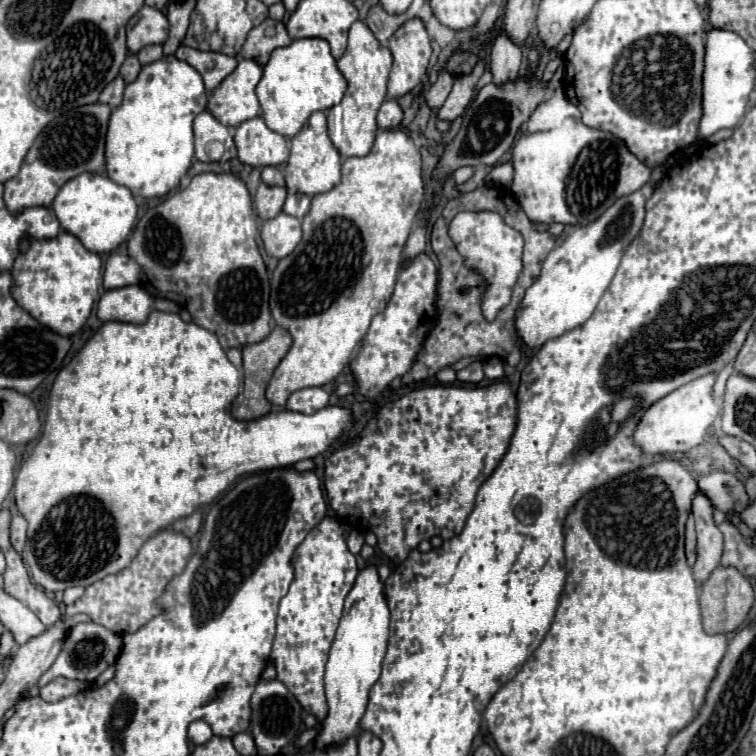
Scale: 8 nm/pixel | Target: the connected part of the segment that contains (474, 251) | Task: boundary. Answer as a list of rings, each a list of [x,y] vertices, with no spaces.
[[[490,210],[480,212],[458,212],[450,222],[450,236],[456,250],[464,256],[464,264],[468,268],[480,272],[486,280],[486,290],[482,296],[482,312],[486,320],[494,320],[496,314],[510,302],[512,288],[522,272],[522,246],[524,238],[512,226],[504,222],[504,218]]]

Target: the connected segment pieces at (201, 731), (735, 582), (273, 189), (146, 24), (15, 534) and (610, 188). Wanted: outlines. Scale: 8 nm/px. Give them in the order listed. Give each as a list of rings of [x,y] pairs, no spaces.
[[[196,720],[196,722],[192,722],[188,726],[188,738],[194,744],[204,744],[204,742],[208,742],[212,738],[212,730],[204,720]]]
[[[718,566],[708,580],[700,586],[700,608],[702,608],[702,622],[708,634],[728,634],[736,630],[748,616],[754,604],[754,588],[746,576],[742,576],[736,568]]]
[[[260,184],[254,196],[254,208],[262,220],[270,220],[282,212],[282,204],[286,200],[286,188]]]
[[[144,6],[126,26],[126,40],[128,50],[132,54],[138,54],[144,46],[150,44],[164,44],[168,38],[168,20],[164,12]]]
[[[16,514],[12,518],[12,524],[10,524],[10,542],[12,542],[14,550],[18,554],[22,554],[24,544],[26,544],[26,520],[20,514]]]
[[[556,90],[554,96],[542,102],[530,116],[526,132],[512,148],[512,166],[514,184],[510,190],[526,212],[526,216],[538,224],[590,224],[592,220],[600,218],[618,198],[642,188],[652,174],[652,168],[648,168],[644,162],[636,160],[632,152],[628,152],[624,140],[616,138],[610,132],[588,128],[580,120],[578,106],[574,106],[562,90]]]

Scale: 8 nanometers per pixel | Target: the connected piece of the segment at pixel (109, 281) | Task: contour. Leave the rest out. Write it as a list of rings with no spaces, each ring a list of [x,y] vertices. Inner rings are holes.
[[[112,252],[112,256],[104,264],[104,288],[122,288],[130,284],[138,284],[140,266],[126,254]]]

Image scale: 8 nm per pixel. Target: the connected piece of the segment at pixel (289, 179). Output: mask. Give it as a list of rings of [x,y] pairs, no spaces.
[[[314,112],[310,116],[310,120],[306,122],[306,126],[290,140],[290,146],[292,146],[290,158],[288,158],[288,164],[284,168],[284,178],[286,178],[288,192],[314,196],[314,194],[332,190],[340,182],[342,158],[340,158],[338,150],[334,148],[334,144],[328,138],[324,112]]]

